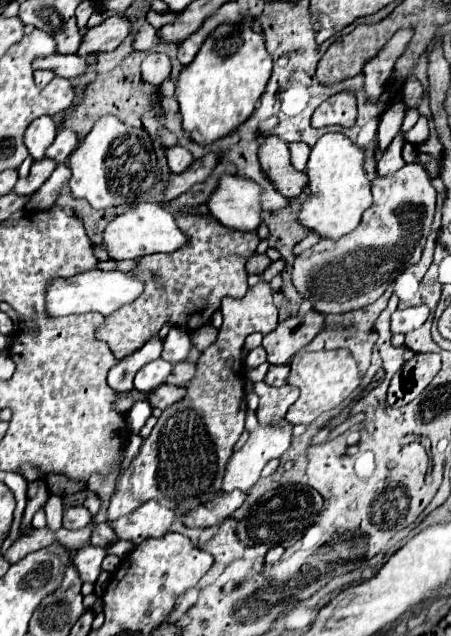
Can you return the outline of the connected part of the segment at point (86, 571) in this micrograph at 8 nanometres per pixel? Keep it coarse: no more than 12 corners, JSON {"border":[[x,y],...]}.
{"border":[[91,543],[75,551],[73,565],[87,583],[97,583],[105,549]]}

